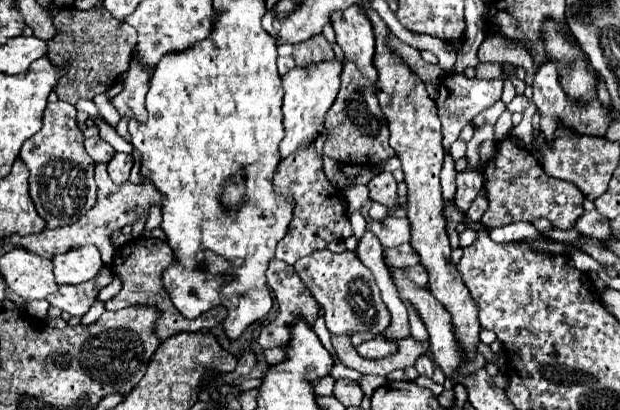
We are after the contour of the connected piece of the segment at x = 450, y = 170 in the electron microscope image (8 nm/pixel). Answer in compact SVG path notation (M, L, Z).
M449 152L445 154L445 162L441 170L441 186L443 186L443 198L453 200L455 196L455 160L451 158Z

